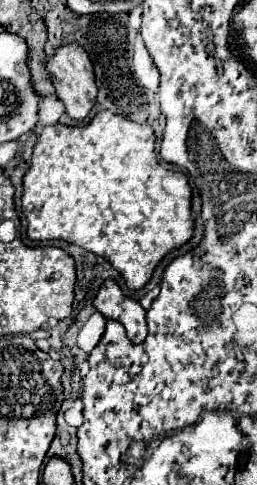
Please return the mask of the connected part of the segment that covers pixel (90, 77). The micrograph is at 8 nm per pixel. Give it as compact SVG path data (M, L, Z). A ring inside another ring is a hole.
M70 43L66 47L58 47L54 57L48 59L46 67L48 67L48 73L52 77L58 99L66 105L66 113L72 119L82 121L90 113L90 109L94 107L96 93L98 93L98 87L94 81L94 67L92 67L90 57L86 55L86 51L78 43Z

